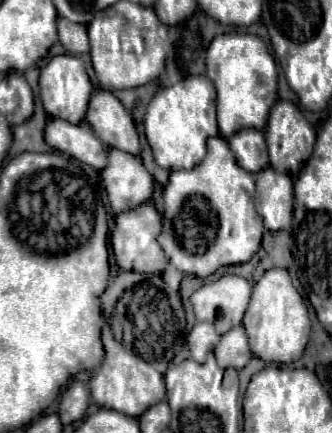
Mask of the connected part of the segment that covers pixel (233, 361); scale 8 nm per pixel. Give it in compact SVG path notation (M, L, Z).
M242 326L232 328L230 332L226 332L220 342L214 348L214 356L220 368L244 368L248 364L248 360L252 358L252 352L248 348L248 338Z

